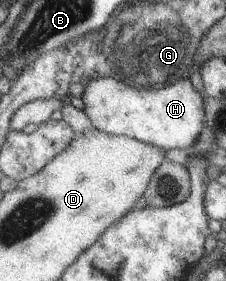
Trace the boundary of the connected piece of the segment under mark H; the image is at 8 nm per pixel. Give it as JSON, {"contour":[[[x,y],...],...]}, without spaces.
{"contour":[[[99,77],[89,80],[84,85],[81,100],[84,104],[82,111],[87,115],[93,128],[111,135],[127,136],[163,150],[183,148],[189,151],[191,144],[197,140],[199,132],[204,128],[203,98],[195,91],[189,78],[175,80],[173,84],[167,84],[167,86],[137,88],[127,86],[111,77]]]}

